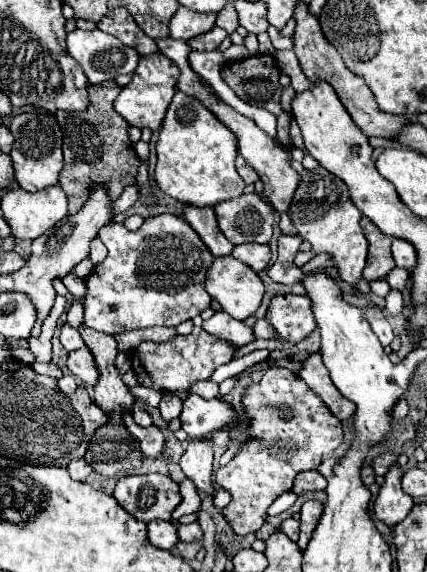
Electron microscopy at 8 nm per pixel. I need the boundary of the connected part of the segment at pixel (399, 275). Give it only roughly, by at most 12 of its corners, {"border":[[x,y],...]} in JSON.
{"border":[[393,268],[387,276],[391,288],[403,292],[409,272]]}

